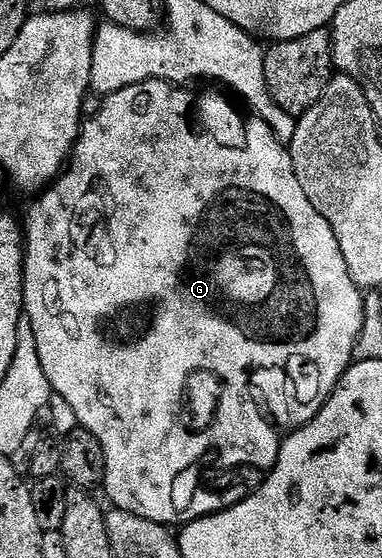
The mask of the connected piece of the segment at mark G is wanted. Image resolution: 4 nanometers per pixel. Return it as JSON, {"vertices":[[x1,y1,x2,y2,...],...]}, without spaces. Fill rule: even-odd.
{"vertices":[[143,79,140,83,129,83,126,87,113,92,104,100,99,113,84,120,81,134,77,136,77,144,73,146,73,154,67,160,67,170,54,182,58,183,54,187,46,186,40,192,42,195,29,207,29,216,23,219,25,236,24,314,31,321,31,329,35,329,35,345,39,349,39,361,43,361,43,369,49,378,50,388,56,394,67,397,71,409,75,409,78,424,86,427,91,433,95,433,95,437,99,437,107,461,103,490,109,494,109,499,113,502,112,506,166,525,173,525,176,519,188,521,222,510,221,498,210,487,205,487,207,464,210,461,216,461,218,465,242,462,261,463,271,469,277,464,283,438,281,432,278,431,281,423,285,429,289,429,302,427,303,424,311,422,319,413,322,405,329,400,329,394,337,388,338,381,345,376,345,370,354,362,353,350,355,341,361,332,363,309,365,308,362,288,357,286,357,282,353,280,353,274,349,272,349,266,341,252,335,229,330,225,329,218,313,204,311,197,307,197,297,176,297,171,293,168,293,159,289,156,286,144,277,140,278,132,271,126,270,120,268,118,260,119,257,115,244,115,239,108,233,107,232,101,227,96,220,95,217,91,197,92,188,91,189,89,188,86,178,85,167,79],[285,403,289,406,290,412,285,411],[202,457,205,458,205,465,199,465]]}

